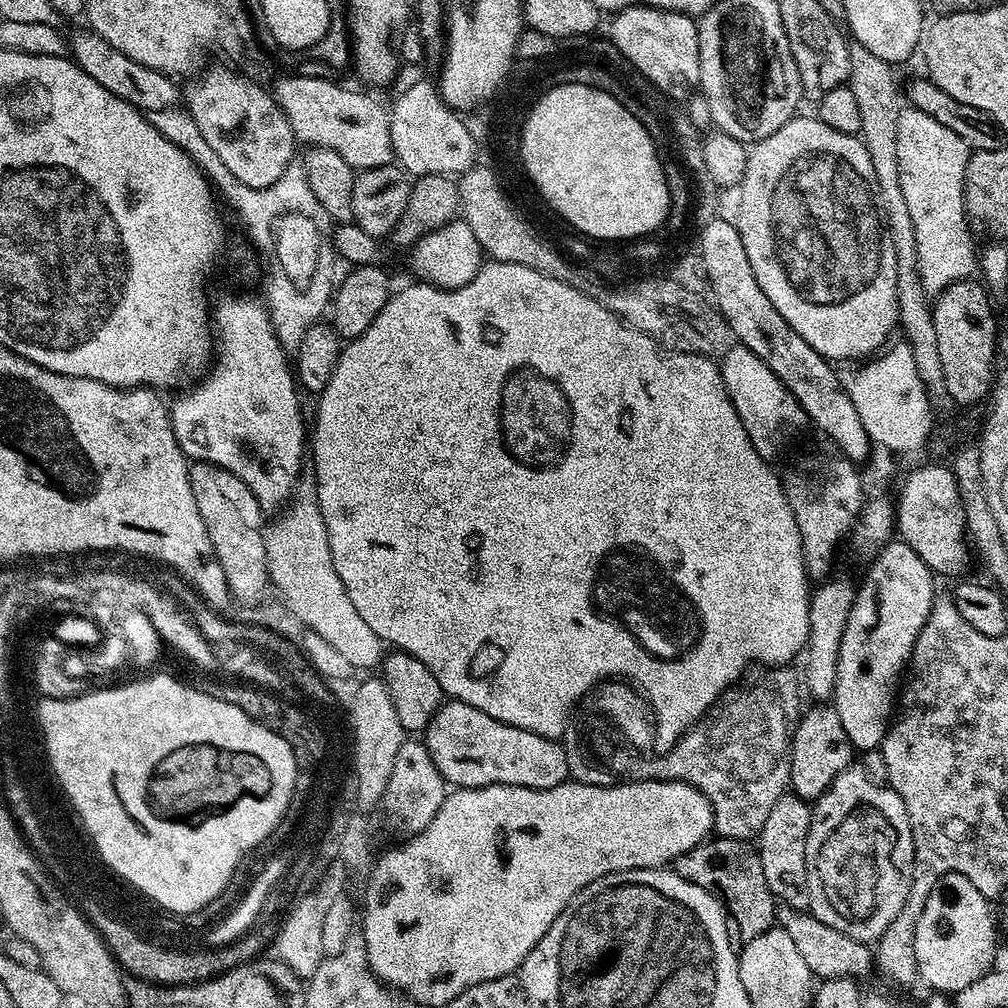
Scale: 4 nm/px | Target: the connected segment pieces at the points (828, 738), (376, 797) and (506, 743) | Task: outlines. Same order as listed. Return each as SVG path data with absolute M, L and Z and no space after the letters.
M812 706L801 715L796 731L792 734L792 774L790 788L809 802L820 797L838 773L853 763L854 749L848 741L846 730L842 730L842 722L838 718L835 707Z
M364 678L360 693L356 696L353 708L353 719L356 726L357 743L359 744L358 765L360 781L360 800L365 803L365 812L371 813L379 805L386 790L386 782L390 779L397 751L406 739L402 722L398 722L398 714L394 714L394 702L390 702L390 694L386 690L383 679Z
M445 699L422 733L422 741L438 774L456 788L485 788L491 784L509 784L534 790L546 790L569 779L566 754L560 740L551 740L498 722L461 700Z

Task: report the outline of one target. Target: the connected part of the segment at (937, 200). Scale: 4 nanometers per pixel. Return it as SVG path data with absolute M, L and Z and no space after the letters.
M908 106L898 118L898 174L902 195L906 197L906 207L914 224L914 242L918 250L918 274L925 292L935 298L954 282L967 280L977 271L978 248L972 245L973 229L968 215L964 212L964 179L970 149L954 130L946 130L942 122L934 122L930 114Z

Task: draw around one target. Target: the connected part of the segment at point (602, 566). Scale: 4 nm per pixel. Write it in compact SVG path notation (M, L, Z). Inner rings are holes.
M624 540L624 544L608 544L608 548L600 552L600 560L592 564L592 580L588 580L588 612L592 612L600 624L612 624L612 628L616 628L614 610L620 604L630 604L672 644L672 654L668 656L656 654L640 644L640 652L644 652L648 660L656 660L656 664L684 664L684 660L692 660L696 648L700 648L704 636L708 636L704 612L700 612L700 604L692 600L692 592L668 572L668 564L660 564L660 556L656 556L652 548L632 544L632 540Z

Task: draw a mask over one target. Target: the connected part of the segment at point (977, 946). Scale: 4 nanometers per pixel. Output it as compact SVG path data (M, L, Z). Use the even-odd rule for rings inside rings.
M951 872L941 878L936 889L930 894L930 898L926 898L926 906L922 910L922 918L918 918L918 926L914 930L914 958L916 959L916 970L921 981L926 983L940 994L955 994L960 989L970 986L970 982L978 982L978 978L982 978L982 974L986 974L986 970L990 970L990 966L996 957L996 949L998 947L998 939L996 940L996 920L992 917L993 905L982 894L978 894L978 886L974 886L974 882L970 882L970 878L966 878L957 872Z

